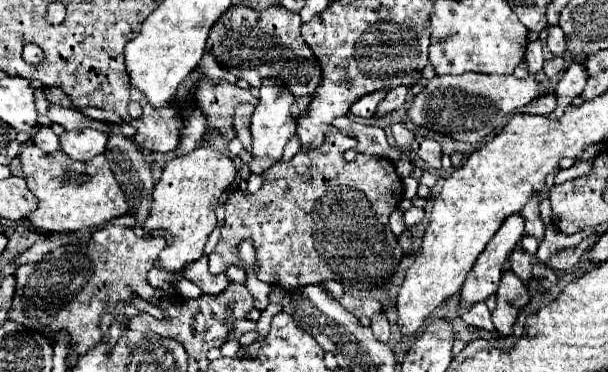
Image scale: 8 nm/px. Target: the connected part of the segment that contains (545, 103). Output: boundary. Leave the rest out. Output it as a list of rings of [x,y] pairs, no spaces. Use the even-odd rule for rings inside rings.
[[[554,93],[552,95],[544,95],[540,99],[534,99],[532,103],[528,103],[528,107],[524,107],[524,113],[530,113],[530,115],[548,115],[552,113],[556,107],[556,97]]]

